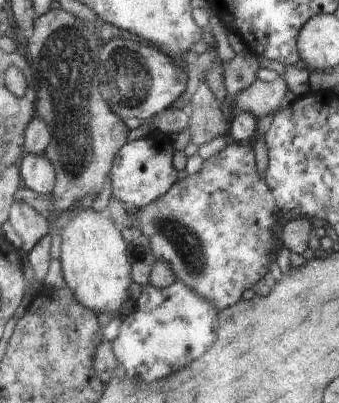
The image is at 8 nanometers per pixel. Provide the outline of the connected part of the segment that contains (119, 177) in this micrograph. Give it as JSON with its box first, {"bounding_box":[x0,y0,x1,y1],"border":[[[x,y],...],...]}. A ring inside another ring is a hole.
{"bounding_box":[111,137,178,210],"border":[[[145,137],[129,141],[117,153],[113,165],[111,188],[113,198],[121,201],[125,206],[135,210],[151,204],[156,198],[163,196],[172,188],[177,180],[178,171],[173,167],[173,145],[171,141],[155,142],[145,140]]]}

